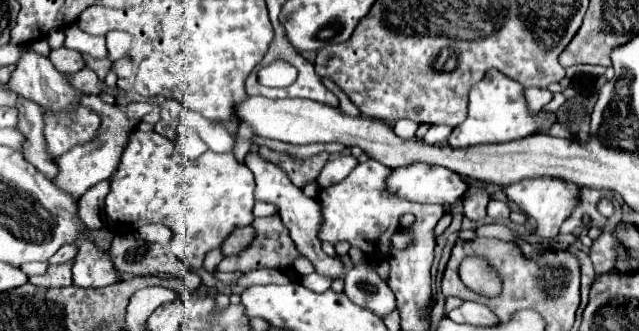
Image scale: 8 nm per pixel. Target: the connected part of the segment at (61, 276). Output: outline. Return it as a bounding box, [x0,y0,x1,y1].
[30,263,72,287]

